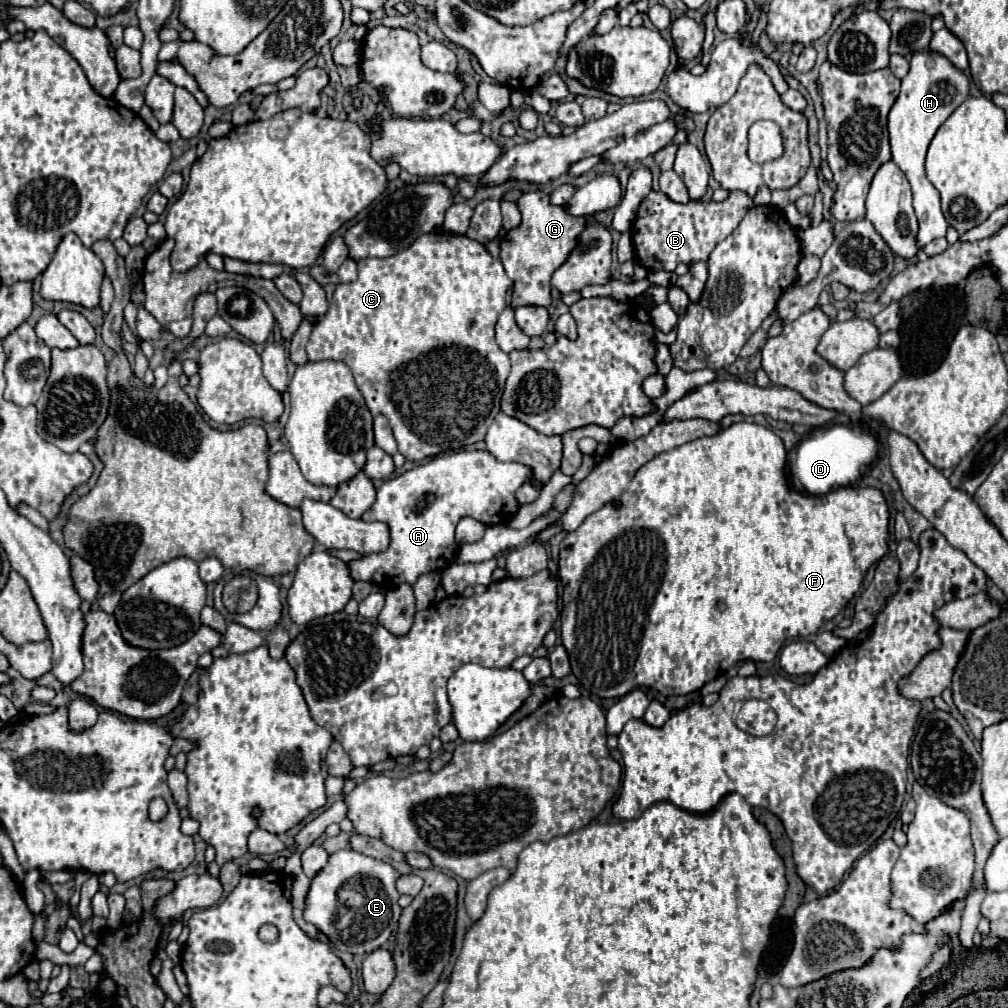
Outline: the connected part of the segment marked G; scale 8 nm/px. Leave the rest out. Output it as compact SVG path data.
M535 190L525 192L517 200L521 212L521 224L505 234L501 240L501 262L507 276L513 280L513 300L511 306L549 306L551 304L551 276L553 272L569 258L573 246L577 246L577 238L581 230L585 230L585 222L593 222L593 214L589 216L571 216L565 206L555 206L549 200L549 194Z

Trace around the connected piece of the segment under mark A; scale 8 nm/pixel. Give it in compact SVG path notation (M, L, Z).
M461 450L450 454L449 452L439 454L423 466L417 466L401 476L385 480L377 490L375 504L361 518L365 522L375 522L375 520L385 522L391 530L391 544L381 554L367 554L363 560L349 562L351 578L373 582L385 590L391 590L393 586L399 586L403 582L413 586L421 574L431 574L433 570L443 572L455 562L459 552L459 544L455 540L457 522L465 516L481 520L487 526L511 522L511 518L519 512L519 502L515 498L515 492L525 482L531 480L533 480L533 470L529 466L499 462L487 450Z

